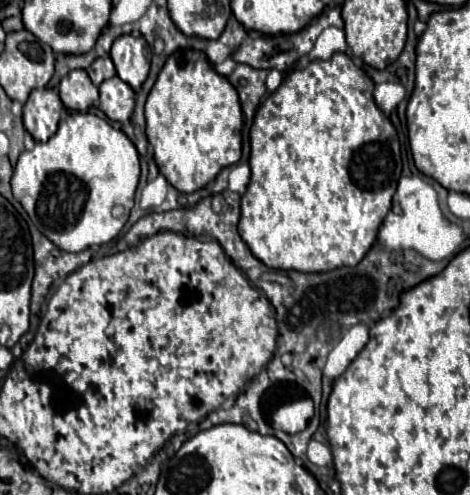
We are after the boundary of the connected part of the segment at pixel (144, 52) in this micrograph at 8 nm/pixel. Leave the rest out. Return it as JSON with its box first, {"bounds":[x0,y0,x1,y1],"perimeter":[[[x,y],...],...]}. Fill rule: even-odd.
{"bounds":[111,36,151,92],"perimeter":[[[119,36],[113,42],[111,58],[117,68],[117,76],[127,82],[135,92],[141,90],[141,84],[145,82],[149,74],[149,60],[151,60],[151,48],[141,36]]]}

